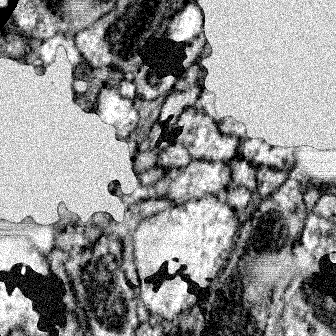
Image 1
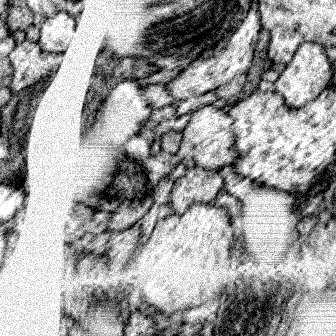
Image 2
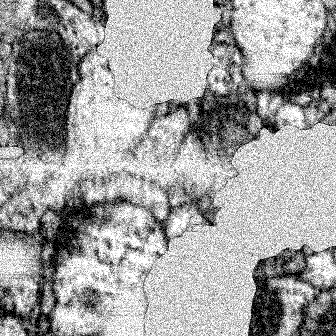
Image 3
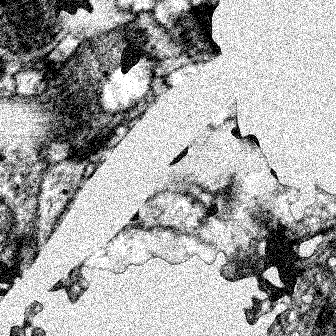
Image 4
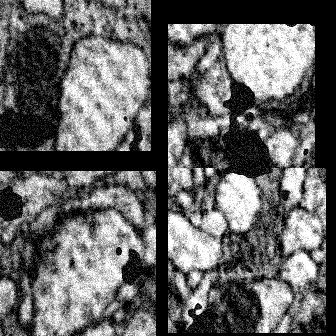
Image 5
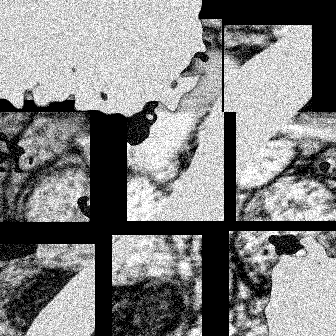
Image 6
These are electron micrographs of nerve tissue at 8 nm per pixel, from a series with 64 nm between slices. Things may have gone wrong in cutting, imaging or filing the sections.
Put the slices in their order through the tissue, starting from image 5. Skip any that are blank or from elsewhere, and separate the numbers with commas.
5, 3, 6, 4, 2, 1

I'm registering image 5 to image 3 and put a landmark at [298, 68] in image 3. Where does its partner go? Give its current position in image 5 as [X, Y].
[289, 93]

